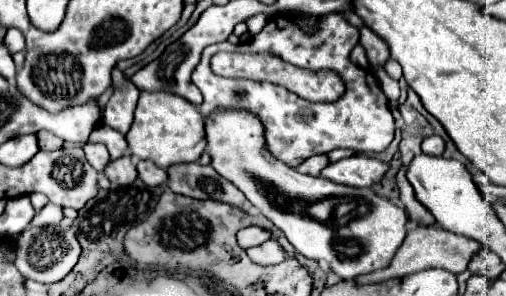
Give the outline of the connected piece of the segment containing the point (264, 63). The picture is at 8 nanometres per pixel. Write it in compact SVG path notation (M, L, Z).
M219 52L211 58L211 70L225 78L245 78L245 80L257 80L257 82L271 82L277 86L285 86L287 90L295 92L297 96L309 100L309 102L333 102L343 94L343 82L333 72L309 72L301 70L297 66L291 66L271 54L231 54L231 52Z

